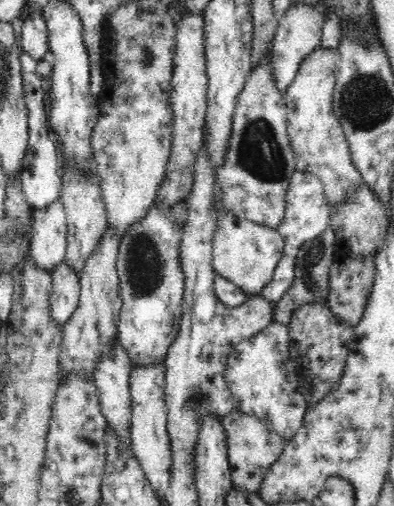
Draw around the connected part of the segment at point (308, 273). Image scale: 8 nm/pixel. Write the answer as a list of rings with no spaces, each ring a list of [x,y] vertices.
[[[328,226],[318,237],[311,239],[300,246],[300,251],[295,255],[295,282],[289,287],[289,291],[285,293],[284,297],[280,298],[280,301],[274,303],[274,322],[280,322],[287,325],[287,323],[290,323],[293,311],[302,304],[322,300],[327,304],[330,266],[336,256],[340,254],[336,245],[334,230]]]

